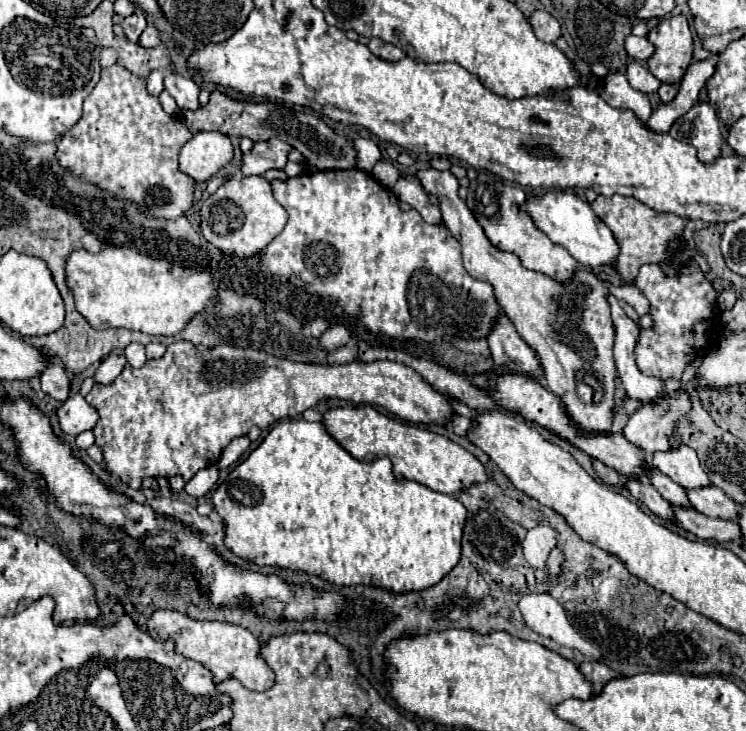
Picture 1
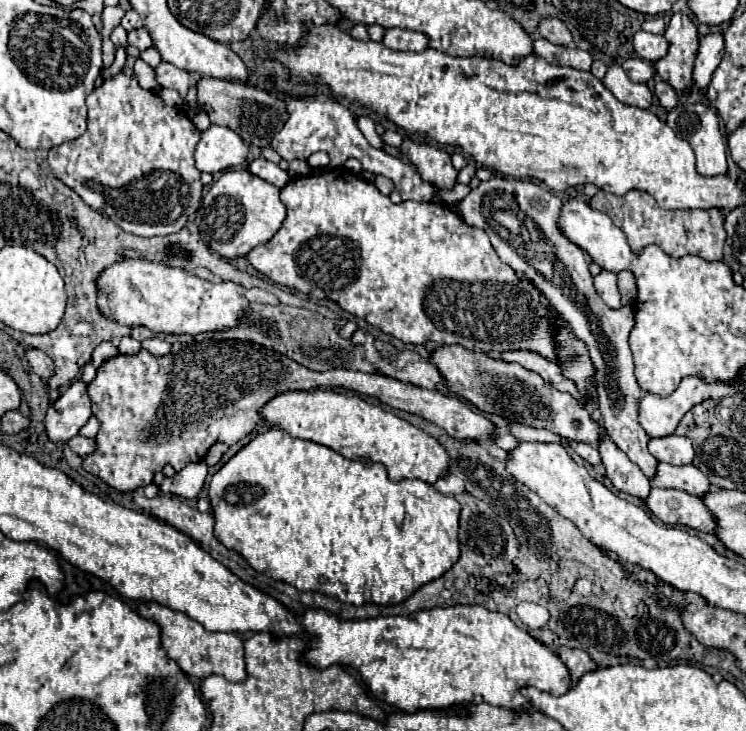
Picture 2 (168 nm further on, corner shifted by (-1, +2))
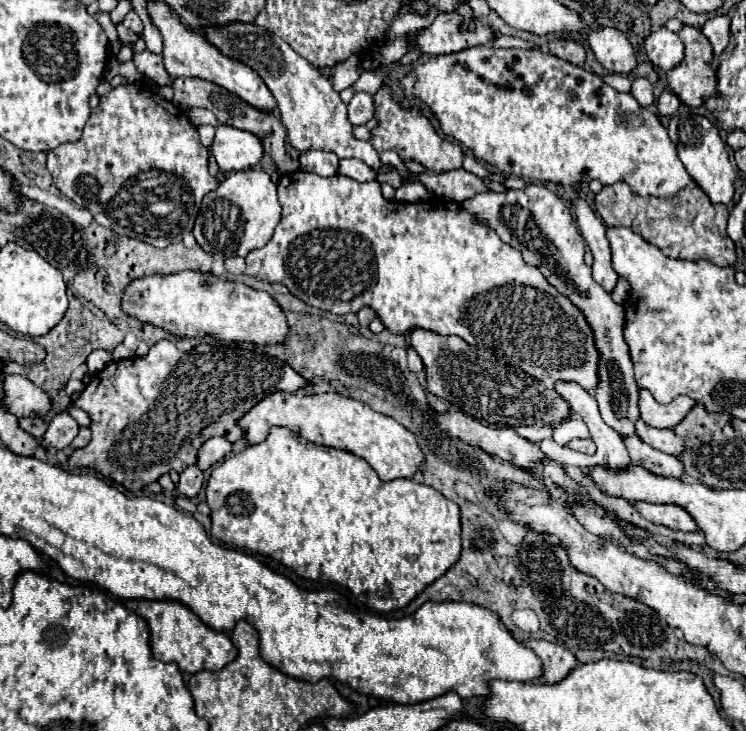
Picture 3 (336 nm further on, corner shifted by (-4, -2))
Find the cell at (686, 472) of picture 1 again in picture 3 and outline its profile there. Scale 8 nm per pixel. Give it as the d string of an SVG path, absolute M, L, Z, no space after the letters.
M640 418L636 422L636 434L650 446L654 446L656 450L662 450L666 454L672 454L672 456L678 456L682 450L684 450L684 442L668 428L652 428L648 424L644 424L644 420Z

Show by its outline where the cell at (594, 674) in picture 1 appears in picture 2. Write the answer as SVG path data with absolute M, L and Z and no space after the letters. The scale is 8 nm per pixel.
M557 648L557 656L567 664L569 672L571 672L571 680L577 682L585 672L593 672L597 670L597 664L591 660L591 656L583 650L573 650L573 648Z

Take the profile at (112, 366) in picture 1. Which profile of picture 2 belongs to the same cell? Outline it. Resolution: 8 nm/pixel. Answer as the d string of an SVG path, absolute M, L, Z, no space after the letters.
M101 342L101 344L93 350L91 364L93 364L95 368L99 368L105 360L109 360L109 358L113 358L113 356L117 356L117 354L119 354L119 350L113 346L113 342Z

